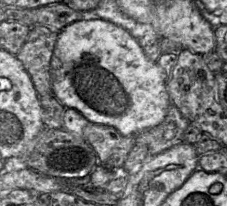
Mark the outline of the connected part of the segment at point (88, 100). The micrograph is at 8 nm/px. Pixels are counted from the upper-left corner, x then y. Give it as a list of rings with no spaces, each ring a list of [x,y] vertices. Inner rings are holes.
[[[101,19],[79,20],[60,31],[51,59],[51,85],[53,95],[65,108],[75,109],[92,124],[111,126],[123,136],[135,136],[159,125],[164,120],[171,104],[166,88],[166,75],[163,70],[145,55],[138,41],[127,30]]]

